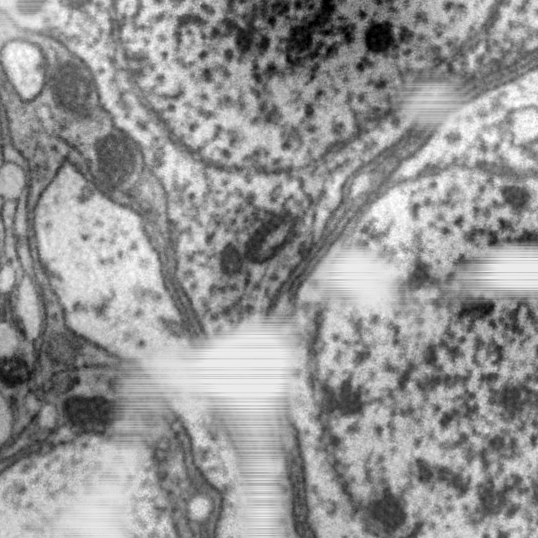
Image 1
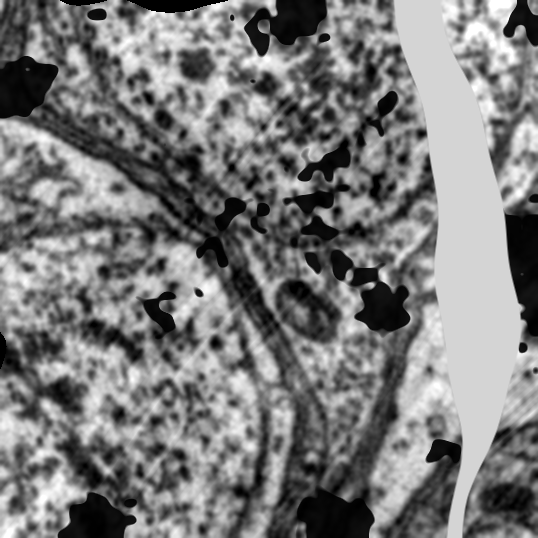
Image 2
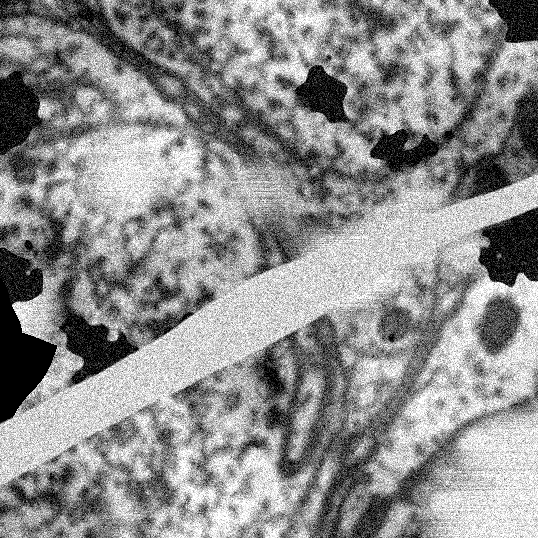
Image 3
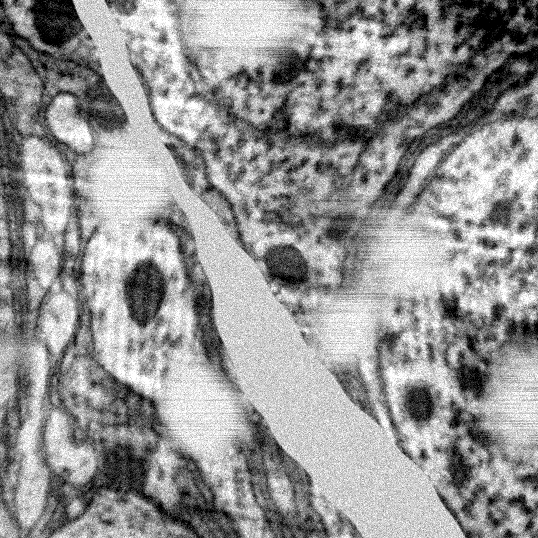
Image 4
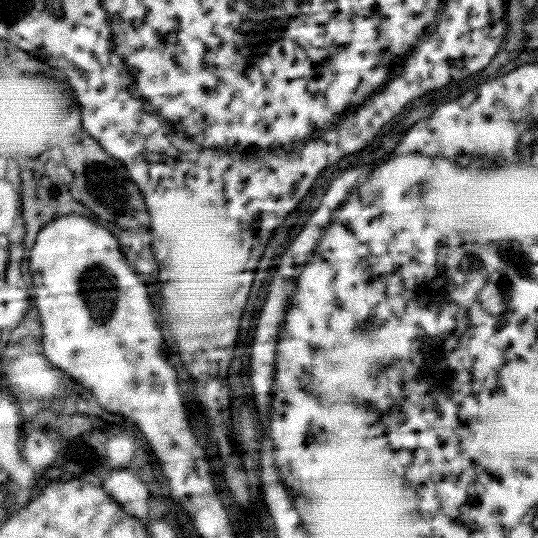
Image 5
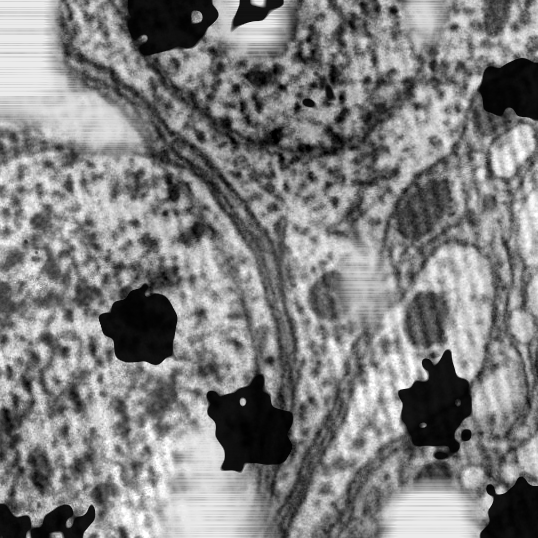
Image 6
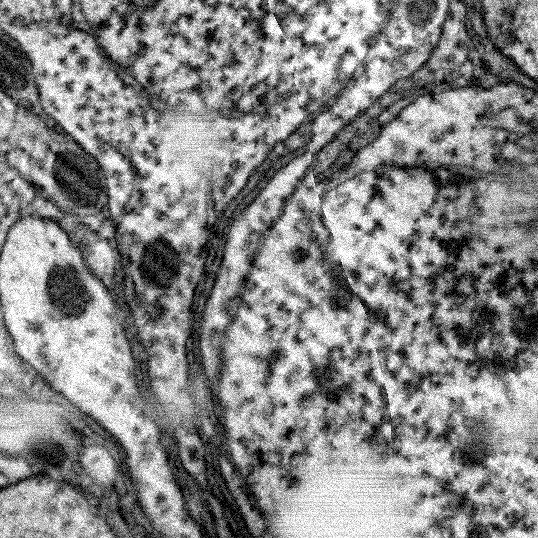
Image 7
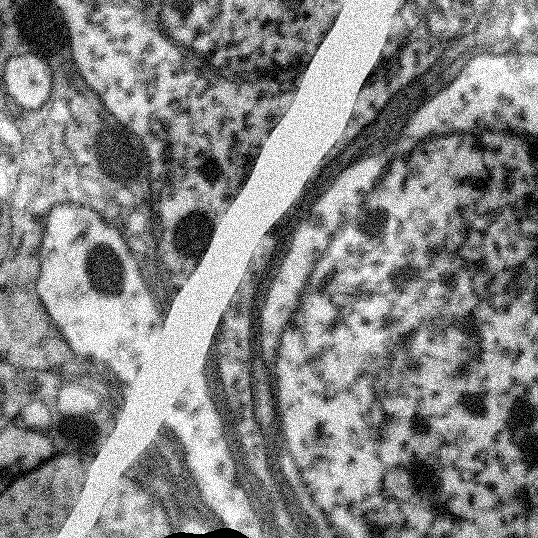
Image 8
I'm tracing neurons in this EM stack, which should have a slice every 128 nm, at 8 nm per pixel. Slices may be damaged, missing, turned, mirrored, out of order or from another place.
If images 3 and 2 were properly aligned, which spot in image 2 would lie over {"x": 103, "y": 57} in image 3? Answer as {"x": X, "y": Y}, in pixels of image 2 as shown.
{"x": 68, "y": 149}

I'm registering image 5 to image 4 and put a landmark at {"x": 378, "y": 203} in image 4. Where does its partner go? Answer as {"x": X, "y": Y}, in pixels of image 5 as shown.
{"x": 293, "y": 230}

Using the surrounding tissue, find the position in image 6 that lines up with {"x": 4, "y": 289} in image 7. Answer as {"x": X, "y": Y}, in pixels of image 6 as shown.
{"x": 483, "y": 330}

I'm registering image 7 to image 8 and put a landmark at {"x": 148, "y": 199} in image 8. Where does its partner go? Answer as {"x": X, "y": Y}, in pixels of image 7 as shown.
{"x": 111, "y": 227}

